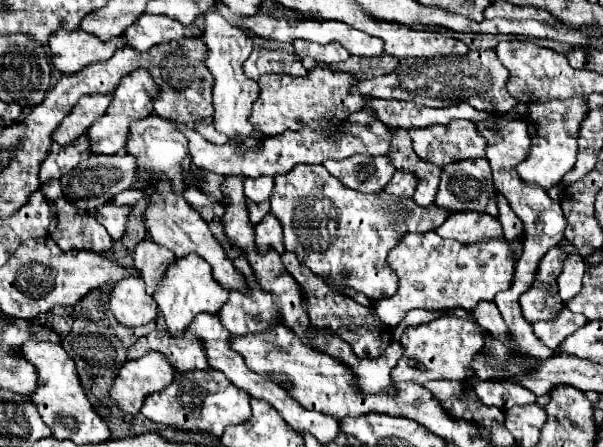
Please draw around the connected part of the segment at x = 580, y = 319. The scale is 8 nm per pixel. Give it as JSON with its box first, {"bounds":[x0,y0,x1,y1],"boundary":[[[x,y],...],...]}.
{"bounds":[534,306,586,350],"boundary":[[[564,306],[552,320],[546,322],[534,322],[534,334],[552,350],[558,348],[560,340],[564,340],[564,336],[570,336],[576,330],[576,324],[580,328],[580,324],[584,324],[586,318],[580,314],[572,314],[568,306]]]}

